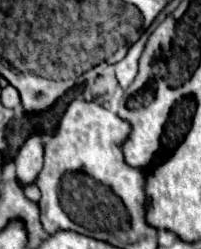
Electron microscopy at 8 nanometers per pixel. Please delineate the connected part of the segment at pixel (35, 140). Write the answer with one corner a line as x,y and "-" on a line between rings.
30,135
16,155
16,181
20,187
26,187
36,181
42,169
42,137

